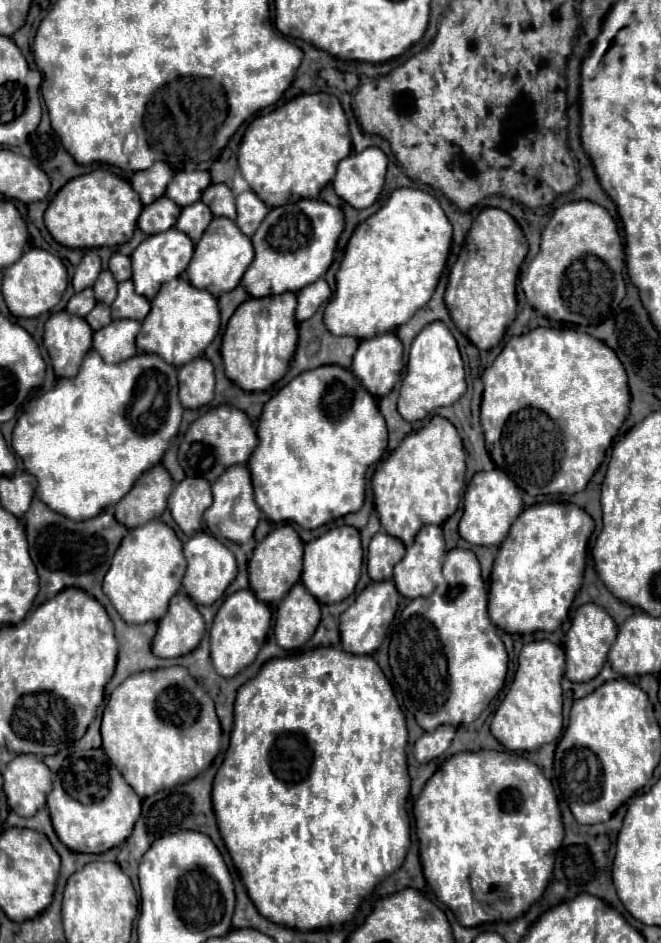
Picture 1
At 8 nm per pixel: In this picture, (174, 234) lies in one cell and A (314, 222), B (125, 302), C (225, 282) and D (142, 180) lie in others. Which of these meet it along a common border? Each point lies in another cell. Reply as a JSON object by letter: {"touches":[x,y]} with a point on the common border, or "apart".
{"A":"apart","B":{"touches":[138,293]},"C":{"touches":[190,259]},"D":"apart"}

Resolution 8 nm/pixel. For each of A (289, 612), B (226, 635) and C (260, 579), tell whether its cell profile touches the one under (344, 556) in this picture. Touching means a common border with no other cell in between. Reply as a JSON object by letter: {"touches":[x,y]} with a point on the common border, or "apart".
{"A":{"touches":[310,592]},"B":"apart","C":{"touches":[303,562]}}

